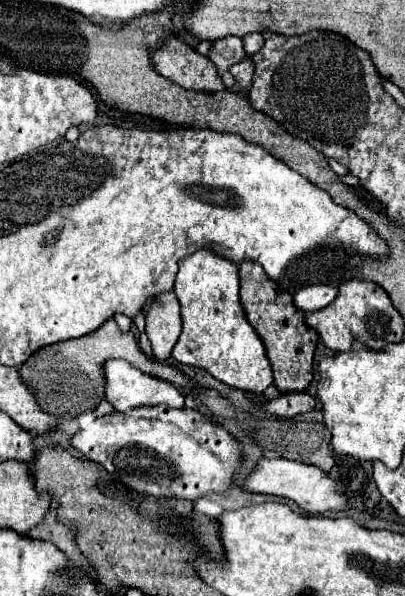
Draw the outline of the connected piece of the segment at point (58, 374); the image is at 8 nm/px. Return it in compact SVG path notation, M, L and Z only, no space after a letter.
M107 320L101 328L93 330L91 334L85 334L81 338L57 342L57 344L37 350L35 354L31 354L31 358L27 358L17 368L17 372L23 378L23 382L27 384L27 388L31 390L31 394L35 396L35 400L43 412L57 416L57 418L71 420L87 410L95 410L97 404L101 400L105 400L105 380L101 374L101 364L109 358L127 360L133 366L143 370L144 373L159 376L175 386L181 386L181 388L191 388L187 378L181 372L177 372L173 366L157 364L151 358L147 358L141 352L135 336L131 332L123 334L117 328L115 320Z

